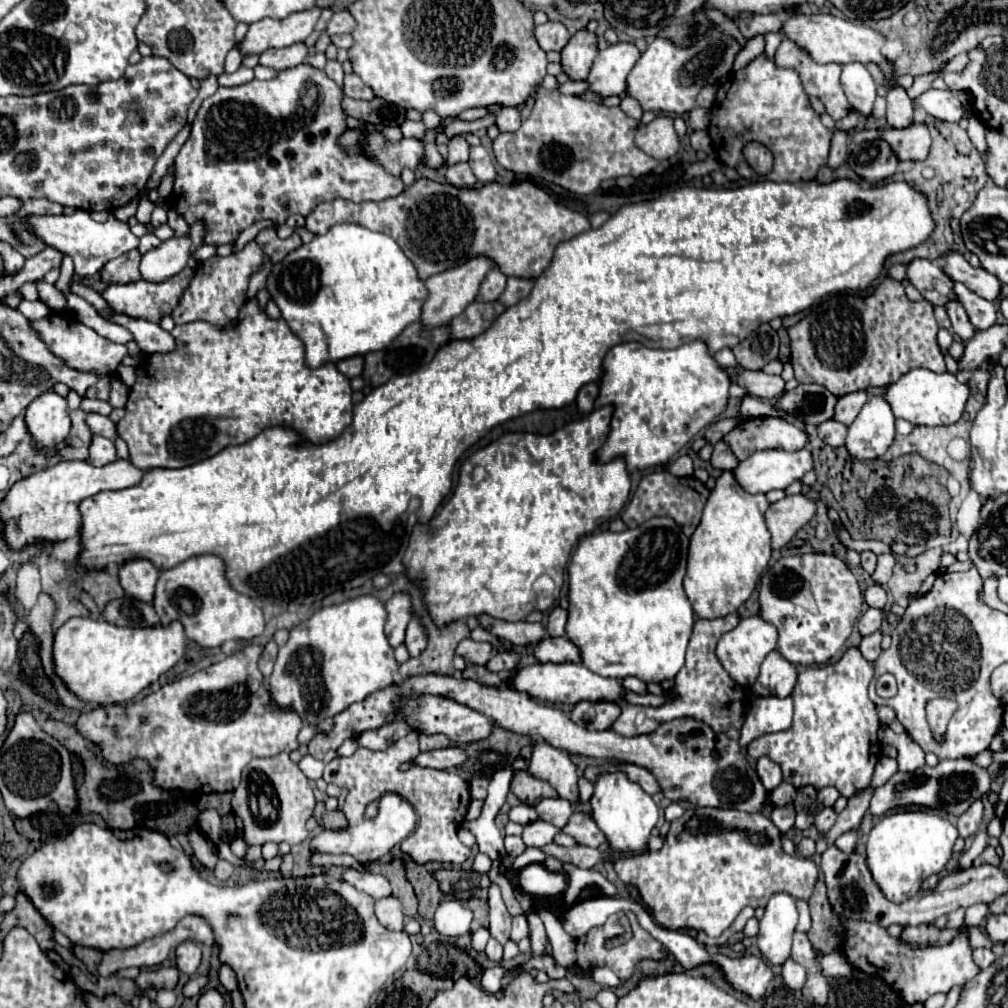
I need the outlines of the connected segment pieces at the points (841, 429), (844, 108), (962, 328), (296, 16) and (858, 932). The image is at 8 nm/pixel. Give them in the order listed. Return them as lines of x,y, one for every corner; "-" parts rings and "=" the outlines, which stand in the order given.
829,419
829,421
825,421
825,423
819,425
819,437
825,443
829,443
831,447
841,447
841,445
845,445
847,429
849,429
847,425
841,425
839,421
=
787,37
781,41
775,53
775,63
779,67
793,67
799,73
807,95
817,95
835,121
843,119
851,111
845,91
841,89
839,63
819,65
805,49
=
951,301
945,305
947,313
949,313
949,319
953,323
953,333
957,333
965,343
973,337
975,329
973,329
973,323
969,321
969,315
965,313
963,305
959,301
=
313,7
313,9
291,13
285,19
265,17
257,23
251,23
239,51
243,55
255,55
255,53
259,55
271,47
289,47
293,43
305,41
311,35
319,15
321,9
=
839,917
841,925
841,951
849,965
861,969
863,973
879,975
905,1003
925,1003
935,993
947,993
953,985
963,985
979,973
979,967
971,959
971,945
967,941
967,931
963,931
947,945
923,945
913,947
901,937
893,937
885,927
869,921
849,921
847,917

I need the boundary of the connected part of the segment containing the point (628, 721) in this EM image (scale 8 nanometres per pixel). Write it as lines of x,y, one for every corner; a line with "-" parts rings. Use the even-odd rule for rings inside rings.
731,613
721,619
697,619
693,627
693,635
689,639
687,647
687,663
675,677
675,685
665,693
665,703
661,707
643,707
645,719
641,721
641,705
629,705
623,703
623,713
621,717
611,725
613,731
625,737
641,735
641,733
651,733
655,731
661,723
671,721
671,719
681,719
681,717
693,717
695,721
705,721
709,727
713,727
719,733
727,733
733,739
739,739
741,725
745,723
745,711
747,705
751,703
749,699
749,689
735,683
735,679
723,669
715,655
717,641
737,627
741,621
739,613

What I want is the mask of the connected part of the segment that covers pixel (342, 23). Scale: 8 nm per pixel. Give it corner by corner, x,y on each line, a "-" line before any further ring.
347,11
335,13
329,21
327,21
327,35
337,35
337,33
351,33
351,29
355,27
353,17

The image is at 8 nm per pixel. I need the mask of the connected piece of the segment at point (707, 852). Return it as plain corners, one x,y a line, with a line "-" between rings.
691,807
671,823
659,851
639,853
637,857
633,853
603,853
583,845
561,847
555,843
545,845
543,851
581,869
593,869
595,861
613,861
619,879
639,889
643,903
661,927
701,929
709,937
719,937
743,907
765,907
775,891
787,891
795,899
809,901
819,879
819,867
811,859
791,857
783,851
781,831
769,817
737,809

